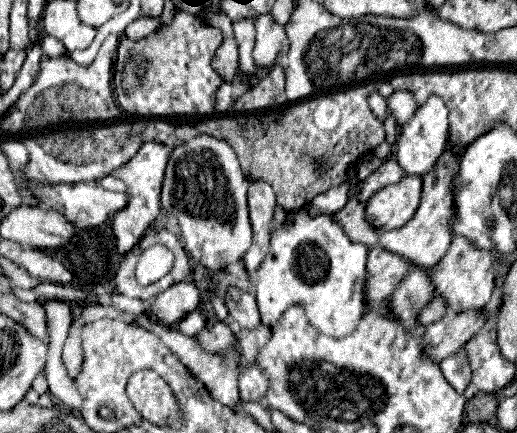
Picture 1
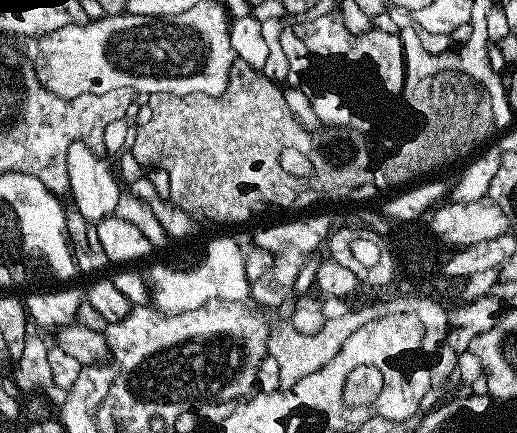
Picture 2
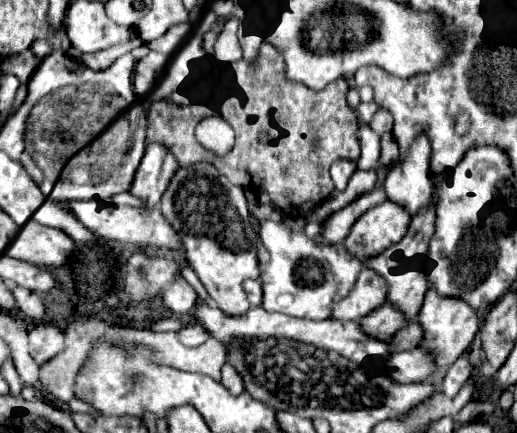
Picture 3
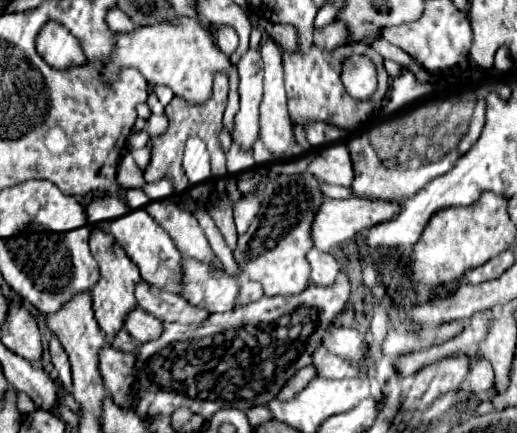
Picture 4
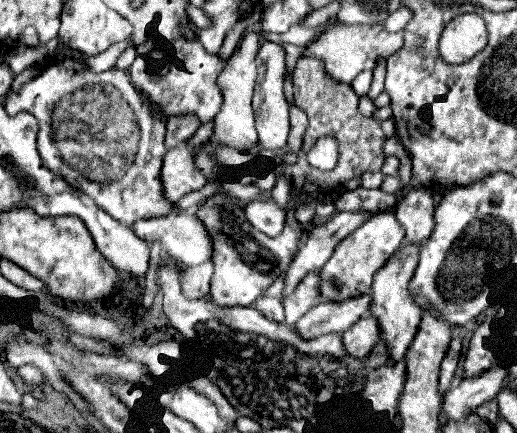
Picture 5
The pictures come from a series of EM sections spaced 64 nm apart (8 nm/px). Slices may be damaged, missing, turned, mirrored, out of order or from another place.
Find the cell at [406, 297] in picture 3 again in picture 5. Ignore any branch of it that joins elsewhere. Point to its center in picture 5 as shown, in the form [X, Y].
[399, 316]

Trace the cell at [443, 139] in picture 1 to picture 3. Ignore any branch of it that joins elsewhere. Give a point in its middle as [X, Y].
[409, 184]

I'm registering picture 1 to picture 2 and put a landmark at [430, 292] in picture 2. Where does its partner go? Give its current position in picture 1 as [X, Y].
[86, 302]

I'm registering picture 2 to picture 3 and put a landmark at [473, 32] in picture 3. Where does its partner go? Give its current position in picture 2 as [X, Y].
[28, 52]

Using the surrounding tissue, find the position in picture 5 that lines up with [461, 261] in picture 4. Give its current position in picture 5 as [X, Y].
[53, 271]

